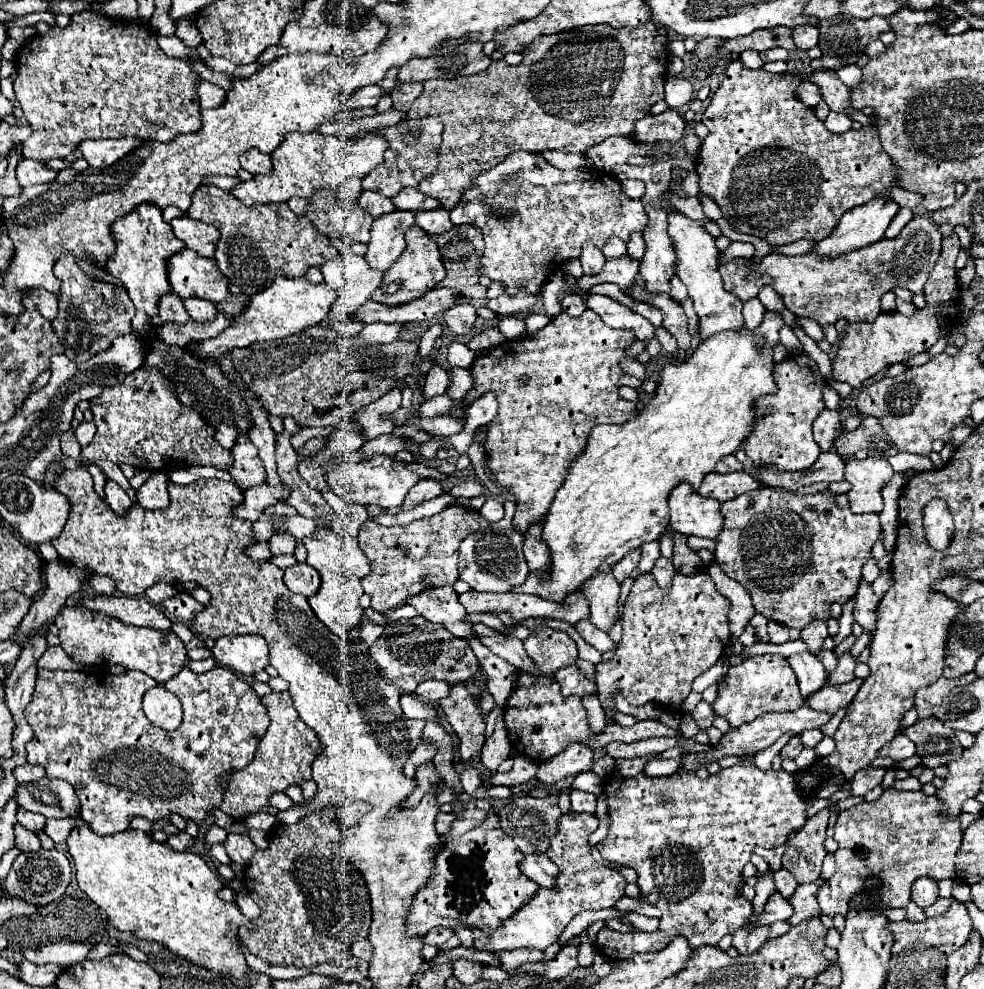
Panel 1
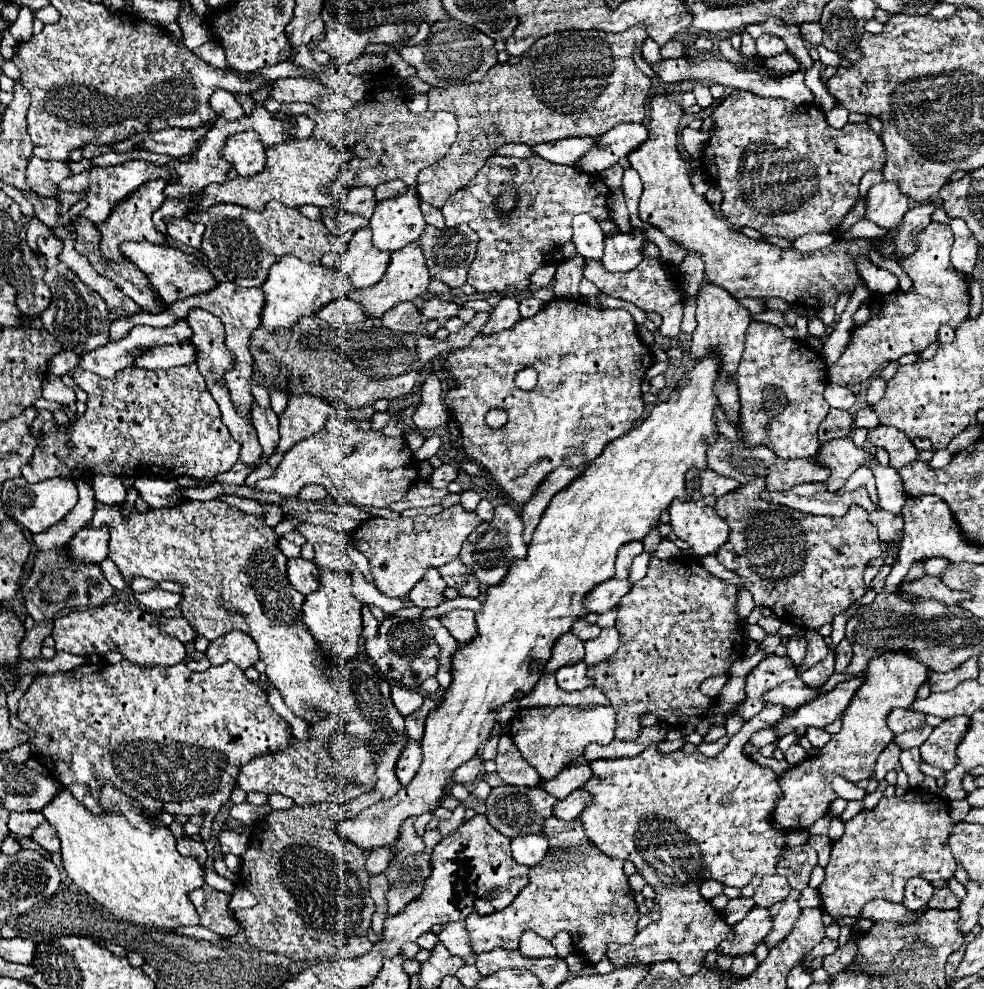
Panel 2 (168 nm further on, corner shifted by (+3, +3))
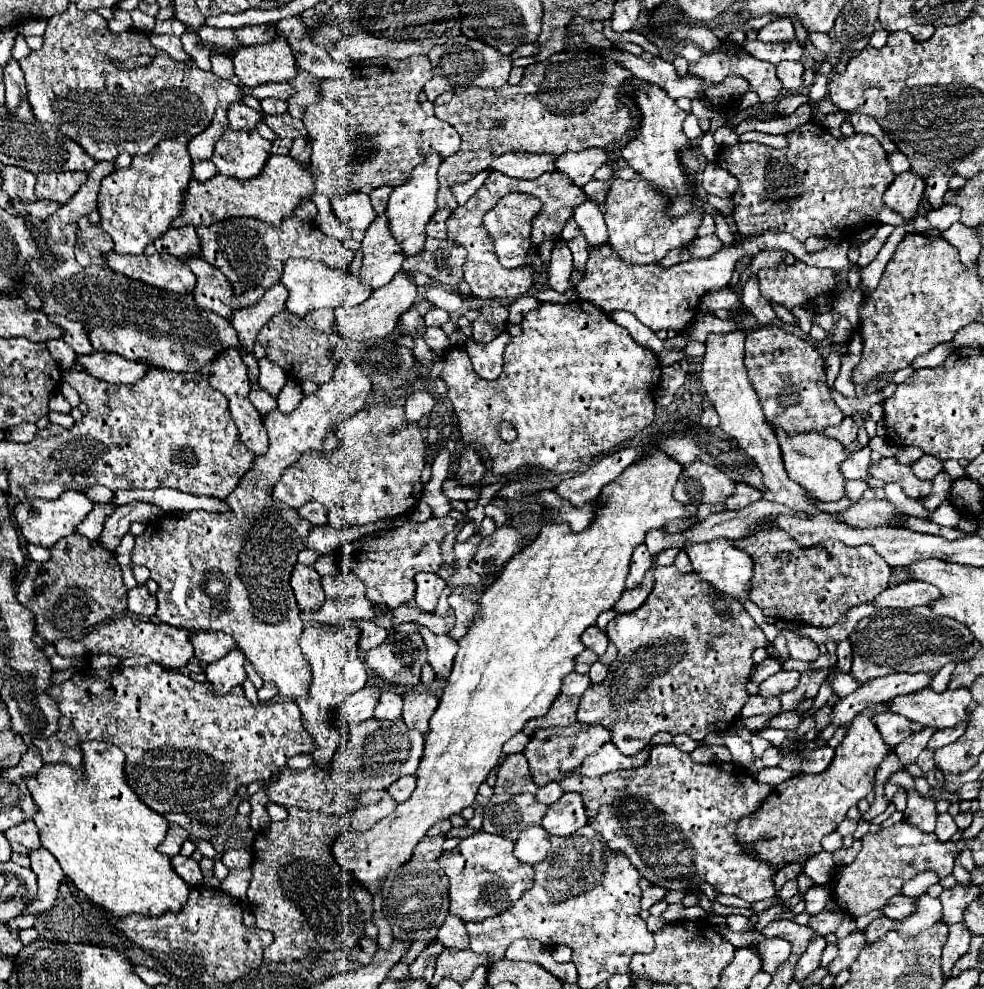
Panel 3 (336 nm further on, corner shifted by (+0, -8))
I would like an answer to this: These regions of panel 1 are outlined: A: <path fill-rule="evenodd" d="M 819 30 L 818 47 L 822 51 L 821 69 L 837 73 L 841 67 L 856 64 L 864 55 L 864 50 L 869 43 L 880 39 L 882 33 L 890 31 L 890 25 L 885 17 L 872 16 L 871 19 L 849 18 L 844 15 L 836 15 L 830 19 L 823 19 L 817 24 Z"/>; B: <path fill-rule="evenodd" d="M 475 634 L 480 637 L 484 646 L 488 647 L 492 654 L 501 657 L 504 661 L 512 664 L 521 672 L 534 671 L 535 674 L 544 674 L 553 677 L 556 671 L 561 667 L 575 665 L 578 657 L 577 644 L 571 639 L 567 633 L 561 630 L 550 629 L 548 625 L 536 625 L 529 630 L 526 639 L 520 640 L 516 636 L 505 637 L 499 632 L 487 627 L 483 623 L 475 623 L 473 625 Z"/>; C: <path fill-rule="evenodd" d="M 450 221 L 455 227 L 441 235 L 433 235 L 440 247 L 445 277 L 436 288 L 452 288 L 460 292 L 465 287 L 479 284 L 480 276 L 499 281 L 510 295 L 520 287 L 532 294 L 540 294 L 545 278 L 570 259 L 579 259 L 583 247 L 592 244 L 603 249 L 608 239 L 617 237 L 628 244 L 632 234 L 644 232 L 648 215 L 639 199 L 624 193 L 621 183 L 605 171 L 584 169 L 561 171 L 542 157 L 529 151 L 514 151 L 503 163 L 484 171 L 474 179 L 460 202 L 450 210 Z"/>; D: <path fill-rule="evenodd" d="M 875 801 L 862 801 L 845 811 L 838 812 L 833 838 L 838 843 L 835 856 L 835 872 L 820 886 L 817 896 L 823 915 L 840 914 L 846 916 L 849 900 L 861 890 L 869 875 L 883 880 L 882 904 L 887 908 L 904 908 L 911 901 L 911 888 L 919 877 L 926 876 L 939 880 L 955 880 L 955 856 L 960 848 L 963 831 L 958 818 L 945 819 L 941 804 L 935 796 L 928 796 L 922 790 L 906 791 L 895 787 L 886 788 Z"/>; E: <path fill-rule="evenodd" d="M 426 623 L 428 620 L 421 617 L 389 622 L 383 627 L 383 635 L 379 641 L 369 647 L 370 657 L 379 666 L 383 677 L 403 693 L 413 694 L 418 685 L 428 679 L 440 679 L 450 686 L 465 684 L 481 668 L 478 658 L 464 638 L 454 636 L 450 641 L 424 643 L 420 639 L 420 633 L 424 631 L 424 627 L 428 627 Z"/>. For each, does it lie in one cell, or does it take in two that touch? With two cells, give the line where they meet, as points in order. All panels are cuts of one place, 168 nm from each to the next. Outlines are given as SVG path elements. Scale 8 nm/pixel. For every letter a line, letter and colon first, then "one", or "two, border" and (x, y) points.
A: one
B: two, border (523, 640), (523, 648), (535, 665), (534, 670)
C: two, border (454, 225), (473, 224), (481, 232), (484, 244), (480, 260), (481, 275)
D: one
E: one

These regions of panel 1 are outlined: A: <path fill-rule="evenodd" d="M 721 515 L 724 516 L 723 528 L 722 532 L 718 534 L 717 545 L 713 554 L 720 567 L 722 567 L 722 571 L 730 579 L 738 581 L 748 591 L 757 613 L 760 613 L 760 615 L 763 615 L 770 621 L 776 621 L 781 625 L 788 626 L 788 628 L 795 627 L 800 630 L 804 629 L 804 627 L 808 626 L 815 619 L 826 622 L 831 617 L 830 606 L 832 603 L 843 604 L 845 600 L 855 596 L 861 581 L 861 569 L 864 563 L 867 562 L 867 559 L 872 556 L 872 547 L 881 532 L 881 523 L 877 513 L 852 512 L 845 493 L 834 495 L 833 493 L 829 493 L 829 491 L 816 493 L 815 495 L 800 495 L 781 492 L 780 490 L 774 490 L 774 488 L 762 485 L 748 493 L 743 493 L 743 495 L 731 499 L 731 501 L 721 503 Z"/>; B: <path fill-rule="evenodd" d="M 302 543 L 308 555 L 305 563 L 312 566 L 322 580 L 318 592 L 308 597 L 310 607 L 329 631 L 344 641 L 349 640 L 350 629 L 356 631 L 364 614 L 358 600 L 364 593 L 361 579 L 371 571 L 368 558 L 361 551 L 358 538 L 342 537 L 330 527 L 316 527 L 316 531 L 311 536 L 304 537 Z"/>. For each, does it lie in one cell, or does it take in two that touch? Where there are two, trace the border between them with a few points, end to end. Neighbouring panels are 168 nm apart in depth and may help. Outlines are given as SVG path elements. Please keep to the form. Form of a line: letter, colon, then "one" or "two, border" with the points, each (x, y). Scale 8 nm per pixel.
A: one
B: one

